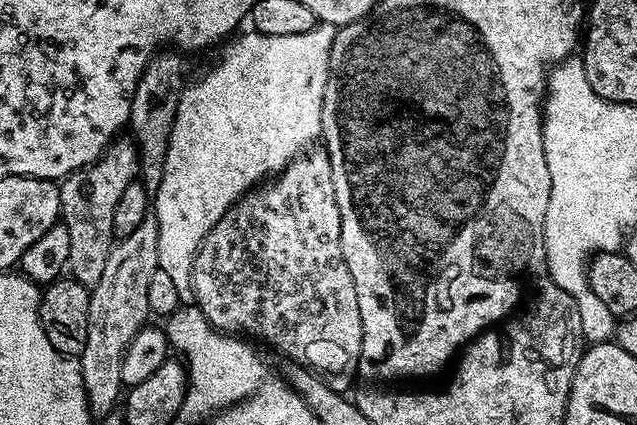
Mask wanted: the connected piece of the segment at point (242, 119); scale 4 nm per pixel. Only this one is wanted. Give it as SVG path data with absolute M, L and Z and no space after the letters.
M314 27L297 37L261 37L251 35L244 37L237 45L232 45L224 53L224 58L217 63L216 69L208 73L208 77L200 77L189 84L180 97L180 106L176 112L176 127L168 137L168 164L164 166L162 183L154 195L154 216L158 223L158 255L162 259L168 257L195 257L197 249L203 243L204 237L226 215L226 211L234 204L234 199L241 196L242 191L251 191L265 180L264 173L279 174L289 161L296 160L305 152L304 141L308 141L320 131L320 99L326 87L328 78L328 46L336 37L336 29L332 27Z

